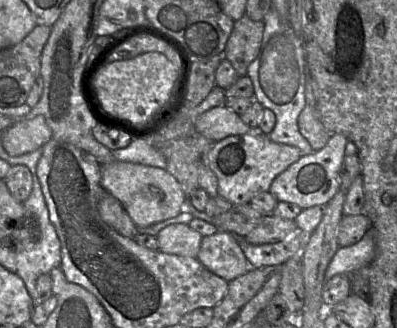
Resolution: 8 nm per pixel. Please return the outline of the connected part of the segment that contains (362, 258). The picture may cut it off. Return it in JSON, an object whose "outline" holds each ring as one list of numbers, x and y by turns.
{"outline":[[372,229,356,244,340,247,326,270,325,282,337,274,355,273,368,266,375,256,375,248,375,237]]}

